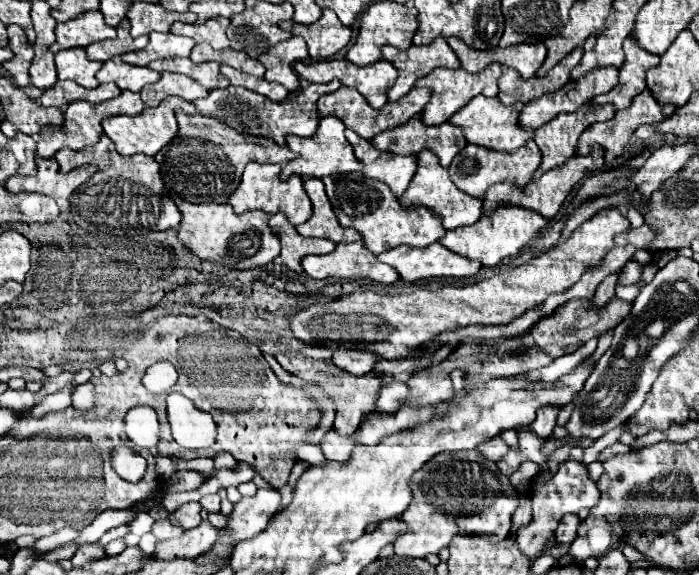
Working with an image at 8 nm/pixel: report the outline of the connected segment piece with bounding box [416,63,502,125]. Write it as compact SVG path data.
M492 63L488 69L480 73L468 73L462 69L448 69L448 67L436 67L436 71L428 73L424 79L416 81L416 87L428 87L432 91L430 103L426 105L422 113L422 121L426 125L442 125L448 121L456 111L460 111L472 97L476 95L486 95L486 97L496 97L498 95L498 79L502 75L502 67Z

